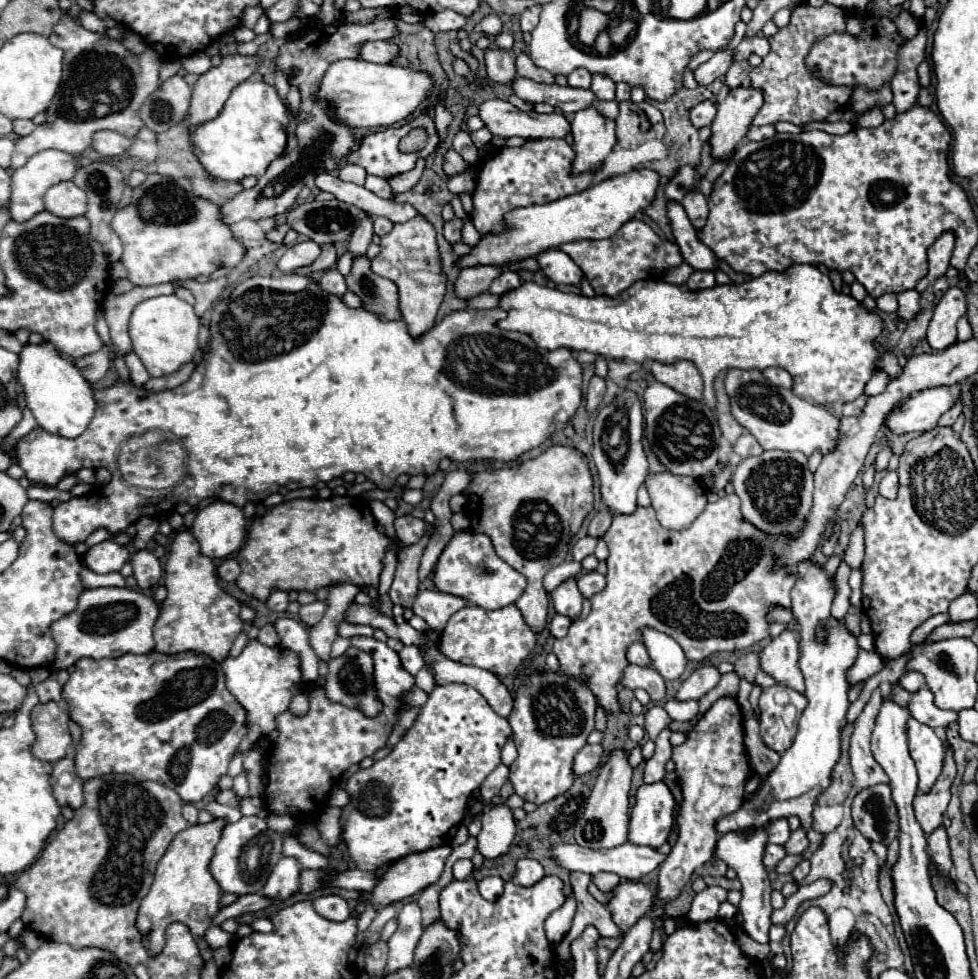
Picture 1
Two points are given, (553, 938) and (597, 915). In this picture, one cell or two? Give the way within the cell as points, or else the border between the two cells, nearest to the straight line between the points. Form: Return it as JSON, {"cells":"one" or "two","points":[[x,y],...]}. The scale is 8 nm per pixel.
{"cells":"two","points":[[554,946],[561,943],[561,941],[564,939],[564,936],[570,931],[574,916],[577,912],[577,900],[574,896],[574,891],[570,890]]}

